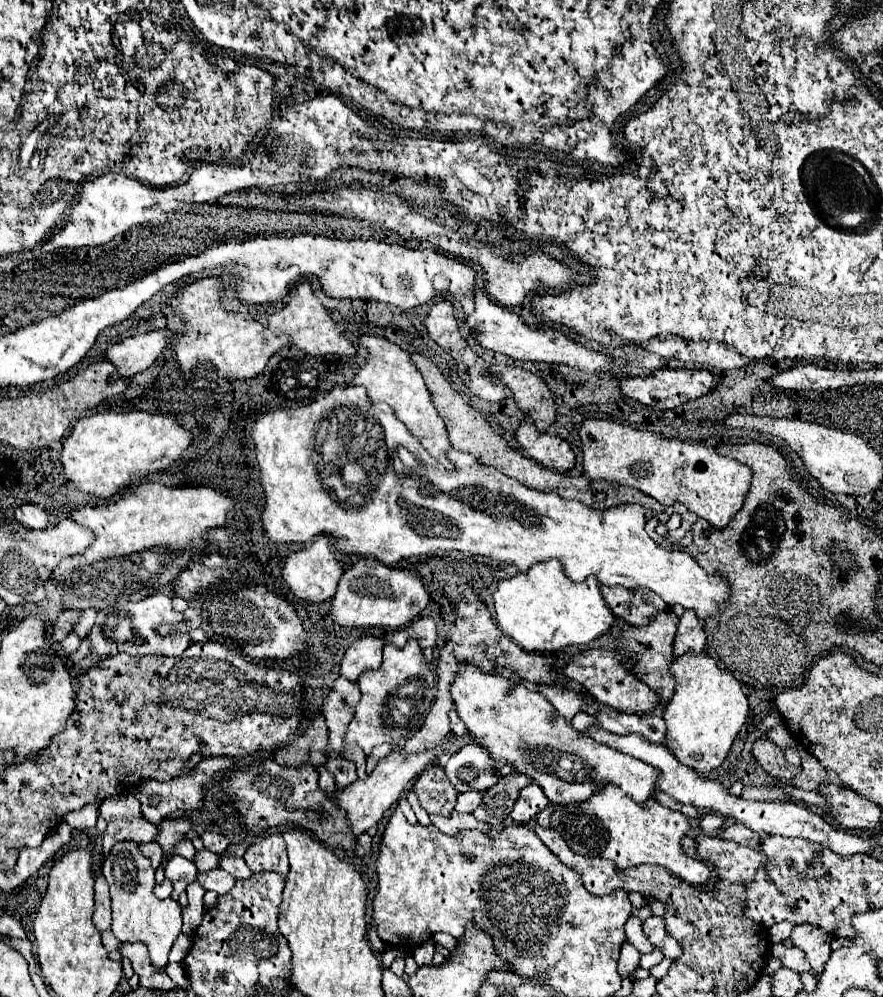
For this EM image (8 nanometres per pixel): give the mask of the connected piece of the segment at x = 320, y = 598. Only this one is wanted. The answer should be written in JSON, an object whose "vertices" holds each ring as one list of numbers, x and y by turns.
{"vertices":[[318,536,308,548,288,556,282,568,282,578,298,598,308,602,324,602,336,594,336,586,338,586,338,580,342,578,342,572,344,572,344,564,330,552,330,538]]}

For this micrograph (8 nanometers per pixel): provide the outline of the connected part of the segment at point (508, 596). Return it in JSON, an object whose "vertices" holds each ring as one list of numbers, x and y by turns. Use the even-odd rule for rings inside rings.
{"vertices":[[560,560,540,562,528,572,518,572,516,576,502,580,498,590,494,592,494,610,496,622,500,624,502,632,526,652,558,652,572,644,590,644,592,640,608,634,612,630,612,624,616,622,614,612,600,592,600,580,596,576,590,576,584,582,572,582,564,574]]}

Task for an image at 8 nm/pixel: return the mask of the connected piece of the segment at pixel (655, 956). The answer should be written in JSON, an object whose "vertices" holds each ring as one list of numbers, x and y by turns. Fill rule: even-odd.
{"vertices":[[654,948,650,954,644,954,644,956,640,958,640,968,652,968,652,966,656,966,662,958,664,958,662,950]]}

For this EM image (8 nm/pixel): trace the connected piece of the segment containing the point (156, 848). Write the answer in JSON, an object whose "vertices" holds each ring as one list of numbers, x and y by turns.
{"vertices":[[148,842,148,844,140,844,140,850,144,852,144,856,150,858,152,868,156,870,162,860,162,854,164,854,162,846,158,842]]}

